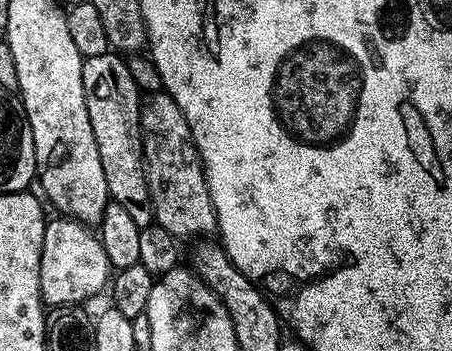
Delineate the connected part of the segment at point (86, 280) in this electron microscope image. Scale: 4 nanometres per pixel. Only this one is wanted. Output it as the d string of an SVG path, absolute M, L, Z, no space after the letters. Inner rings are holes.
M56 215L44 226L42 235L42 259L38 271L40 297L45 306L62 305L83 306L91 297L107 290L114 268L99 236L83 221L74 217Z

